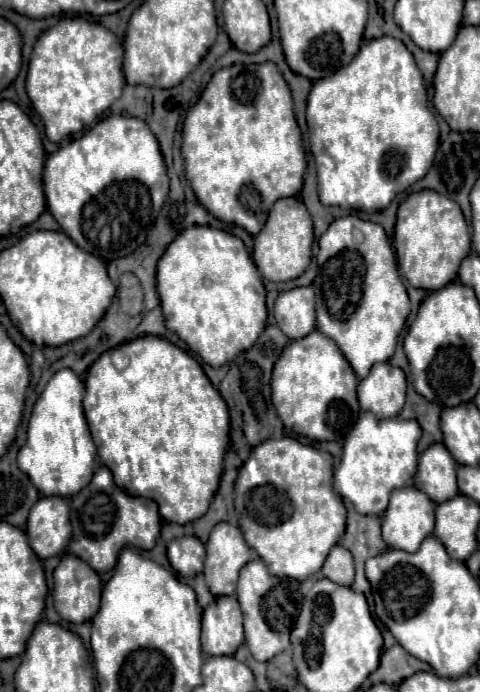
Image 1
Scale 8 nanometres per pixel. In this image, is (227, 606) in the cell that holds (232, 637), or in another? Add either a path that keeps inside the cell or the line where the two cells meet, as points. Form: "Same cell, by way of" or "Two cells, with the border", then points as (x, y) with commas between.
Same cell, by way of (221, 633)

